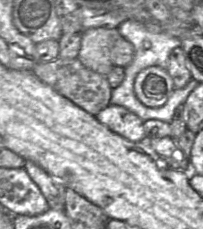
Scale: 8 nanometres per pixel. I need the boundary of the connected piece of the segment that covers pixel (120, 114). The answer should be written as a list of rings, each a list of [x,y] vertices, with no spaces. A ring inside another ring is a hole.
[[[110,104],[95,117],[98,122],[112,132],[131,142],[140,142],[146,139],[145,121],[123,106]]]

